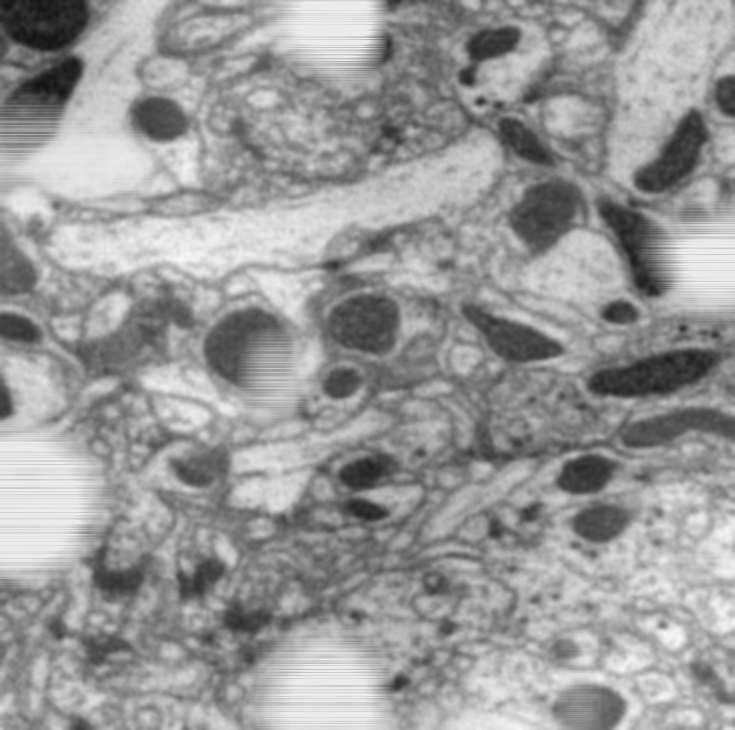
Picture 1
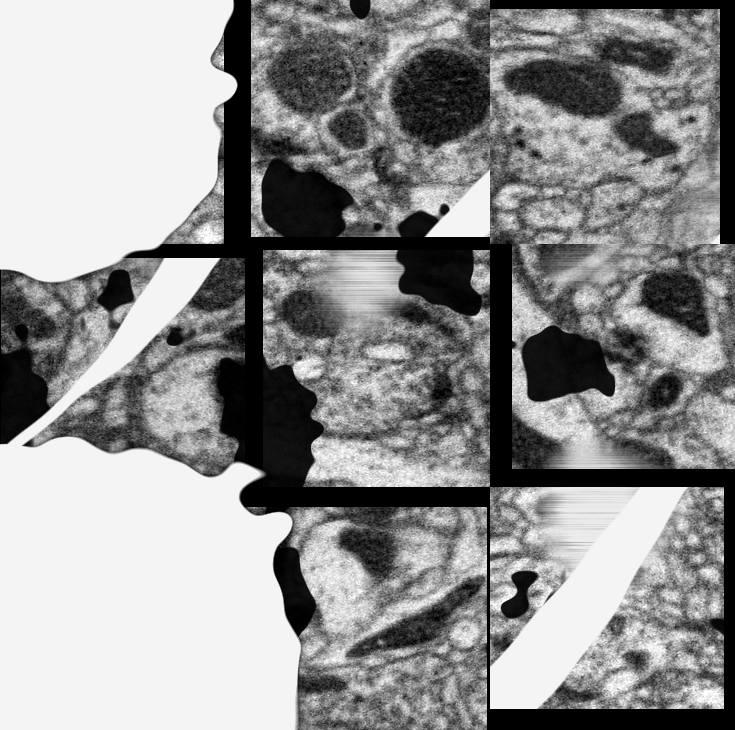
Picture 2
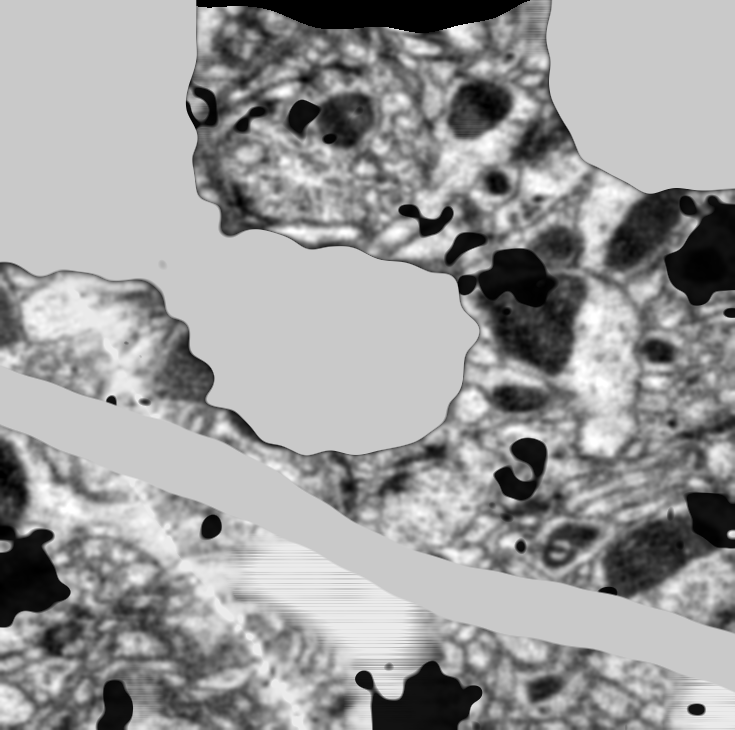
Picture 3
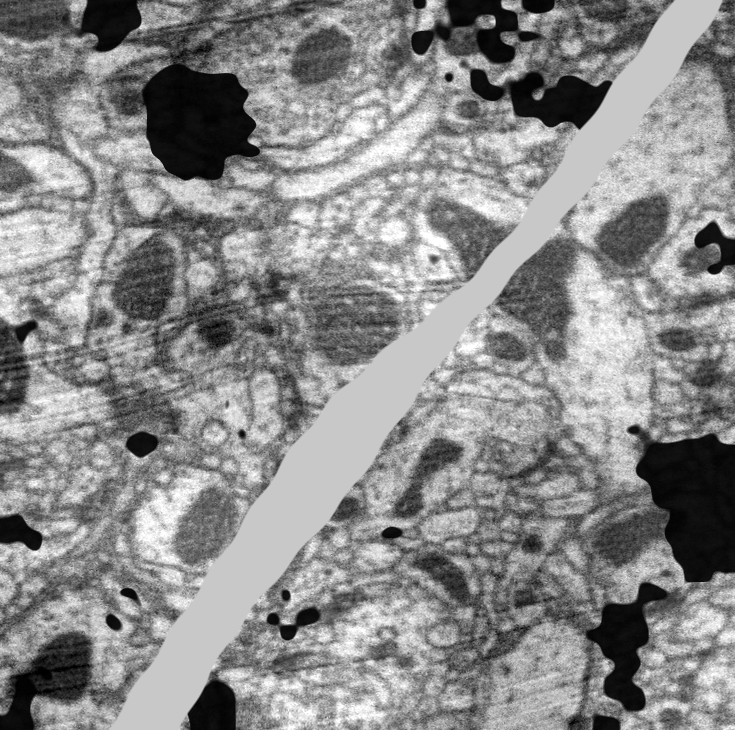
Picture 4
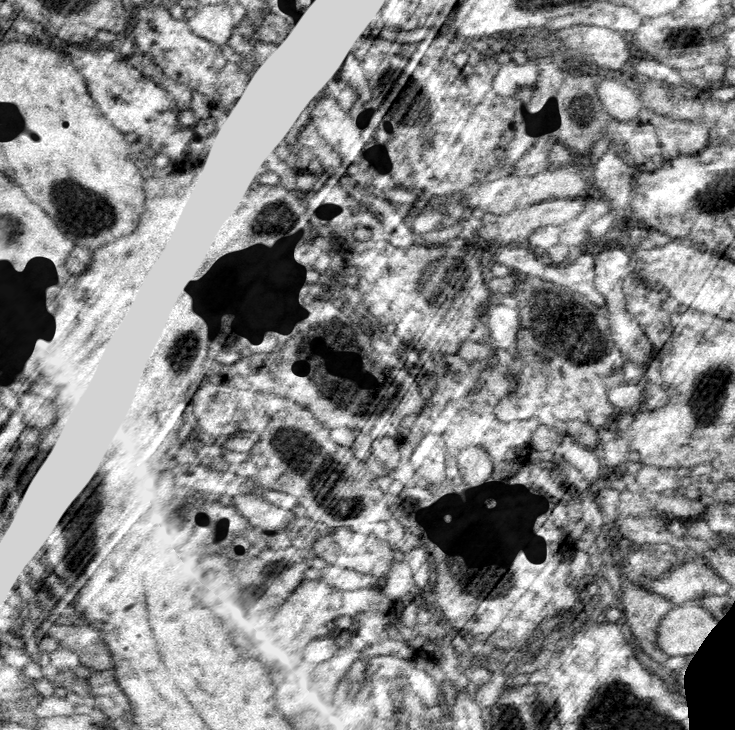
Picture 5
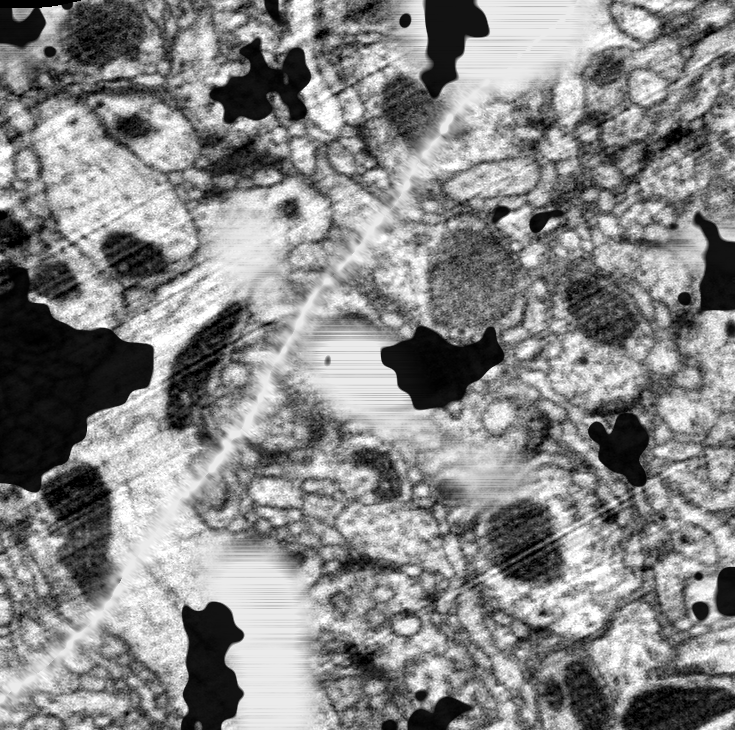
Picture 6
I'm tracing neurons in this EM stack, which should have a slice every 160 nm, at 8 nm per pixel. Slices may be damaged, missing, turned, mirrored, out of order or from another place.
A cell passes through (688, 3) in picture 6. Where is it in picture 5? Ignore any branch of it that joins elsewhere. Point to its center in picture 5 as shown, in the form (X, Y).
(603, 14)

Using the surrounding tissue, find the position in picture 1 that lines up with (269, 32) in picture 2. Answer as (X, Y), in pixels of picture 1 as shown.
(404, 274)

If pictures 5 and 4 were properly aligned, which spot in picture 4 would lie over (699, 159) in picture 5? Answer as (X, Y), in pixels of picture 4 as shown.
(6, 125)

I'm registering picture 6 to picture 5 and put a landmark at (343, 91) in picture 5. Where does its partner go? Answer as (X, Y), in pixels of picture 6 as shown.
(334, 88)

